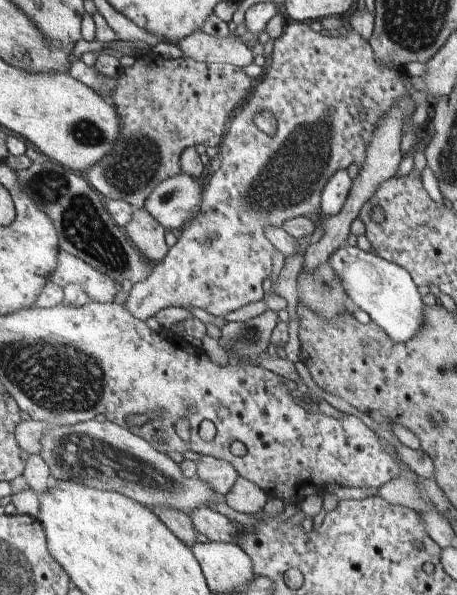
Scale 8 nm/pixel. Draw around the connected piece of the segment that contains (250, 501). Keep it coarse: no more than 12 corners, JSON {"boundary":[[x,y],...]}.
{"boundary":[[238,477],[223,502],[240,513],[258,514],[266,493]]}

